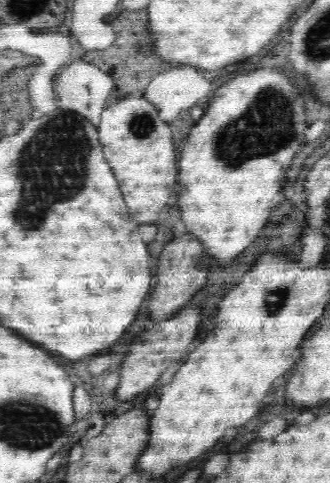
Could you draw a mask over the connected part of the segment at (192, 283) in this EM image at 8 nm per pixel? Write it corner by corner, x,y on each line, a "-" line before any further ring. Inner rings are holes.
189,234
174,238
171,244
167,243
158,260
157,284
149,298
149,316
153,318
153,322
166,320
175,310
182,310
181,306
192,302
199,290
205,286
209,264
211,264
210,254
207,252
203,243
197,240
196,236
191,238

